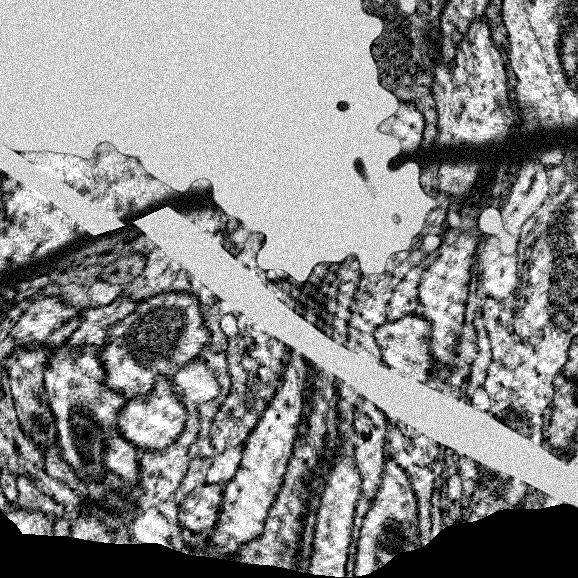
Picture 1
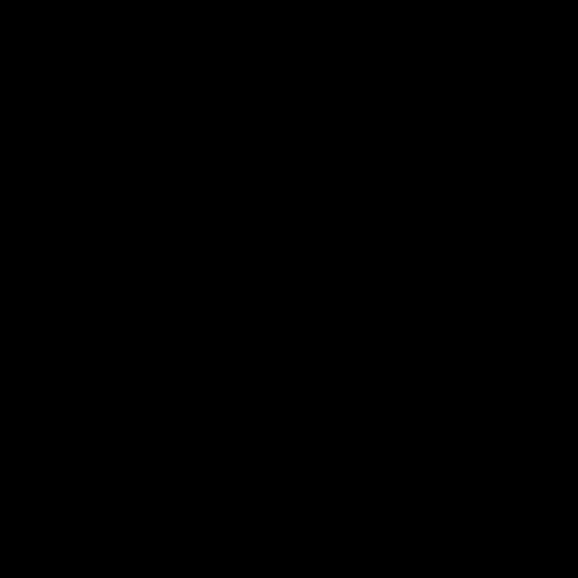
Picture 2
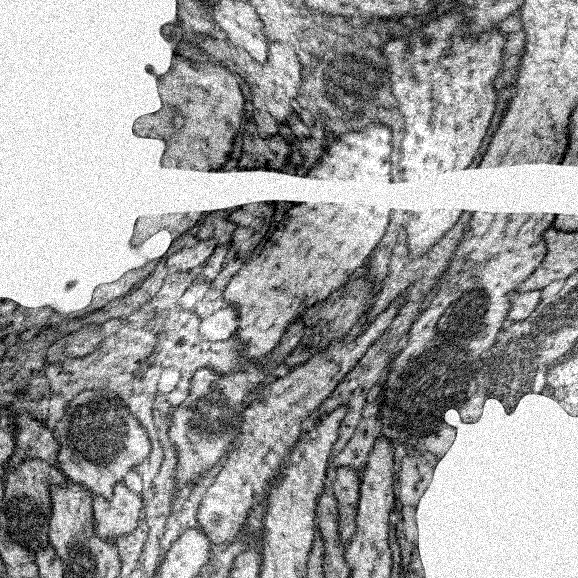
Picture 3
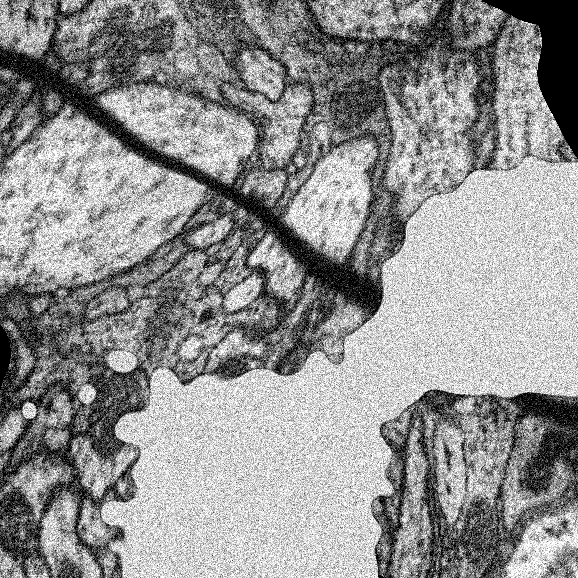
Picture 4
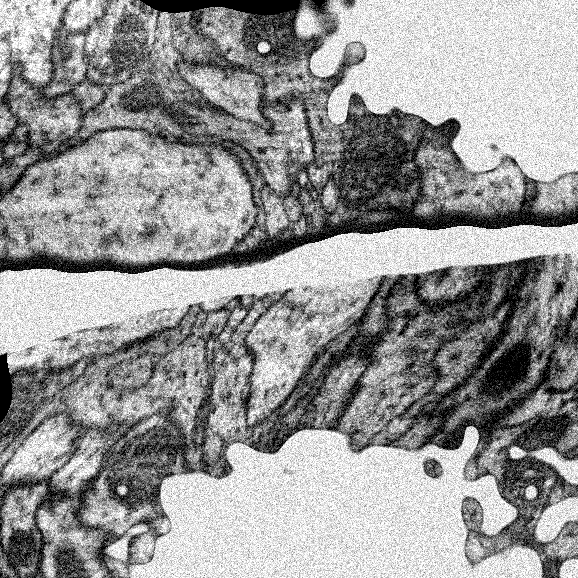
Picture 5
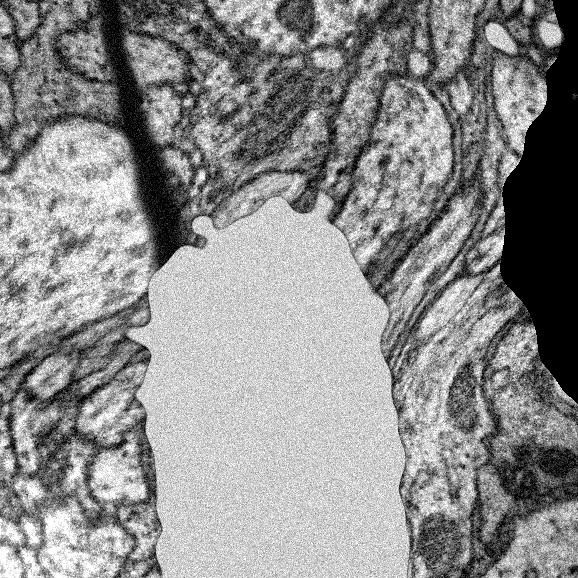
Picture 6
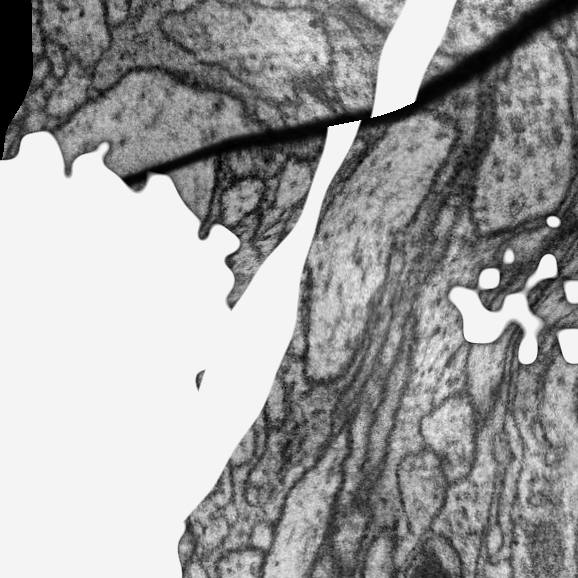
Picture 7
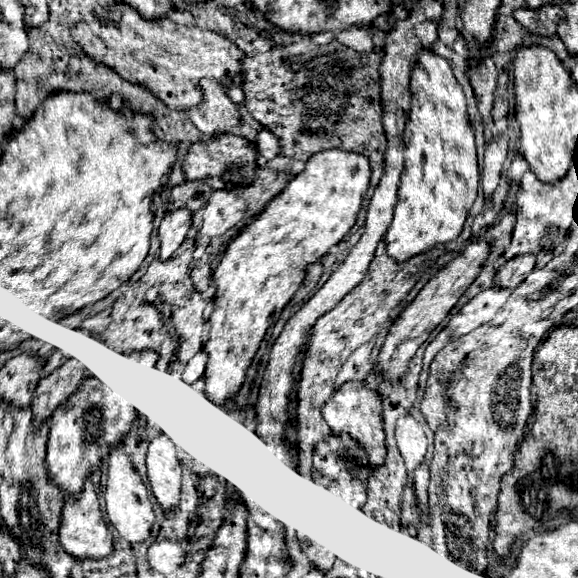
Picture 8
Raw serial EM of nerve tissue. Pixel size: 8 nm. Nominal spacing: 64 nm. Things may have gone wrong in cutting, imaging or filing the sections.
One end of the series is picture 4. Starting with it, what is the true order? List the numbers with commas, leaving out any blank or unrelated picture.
4, 3, 5, 1, 7, 8, 6

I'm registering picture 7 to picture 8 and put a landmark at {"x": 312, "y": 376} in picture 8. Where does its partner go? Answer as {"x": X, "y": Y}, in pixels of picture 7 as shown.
{"x": 416, "y": 386}

